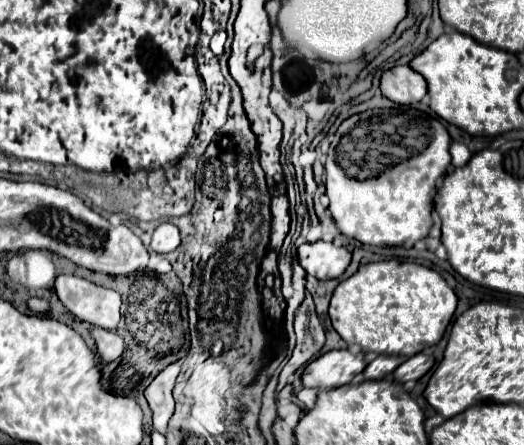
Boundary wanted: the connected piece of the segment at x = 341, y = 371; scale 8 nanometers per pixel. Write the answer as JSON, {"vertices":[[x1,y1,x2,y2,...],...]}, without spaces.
{"vertices":[[349,349,323,353,319,359,305,367,303,385,317,389,335,389,347,385,367,367,365,353,353,353]]}

